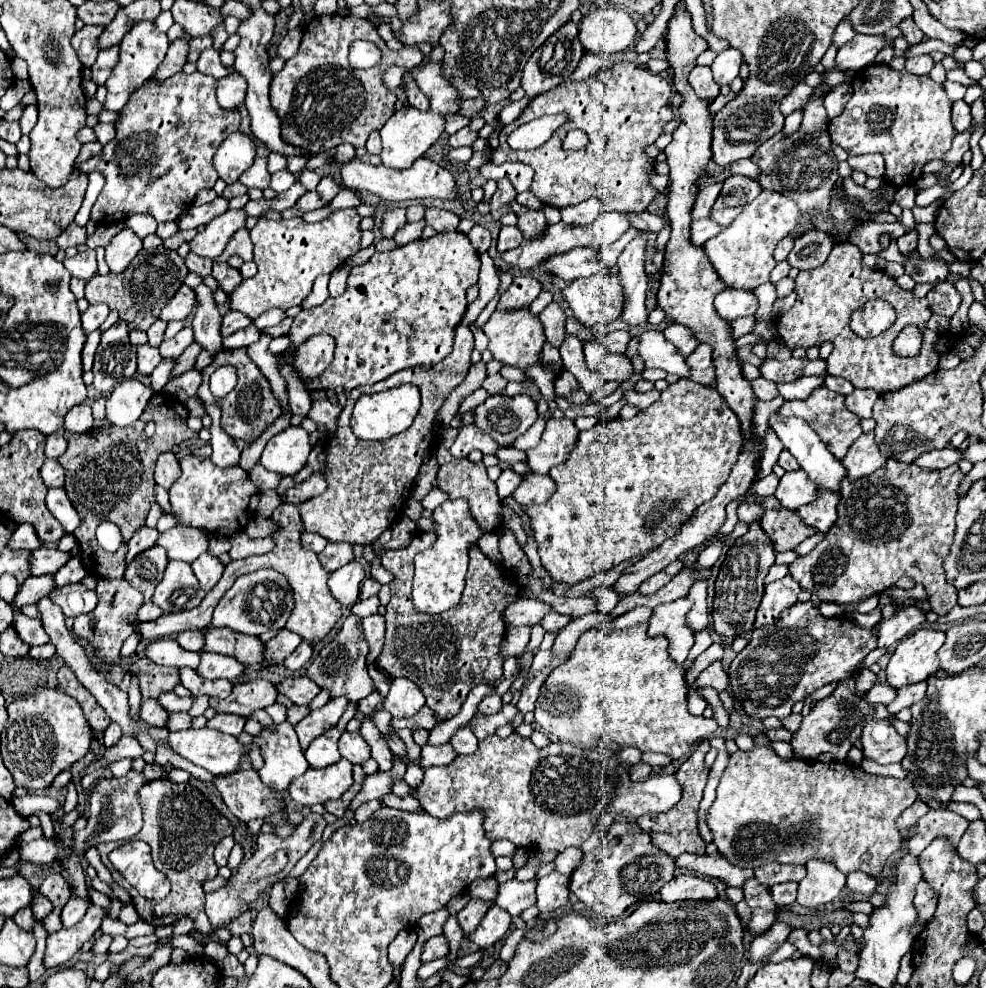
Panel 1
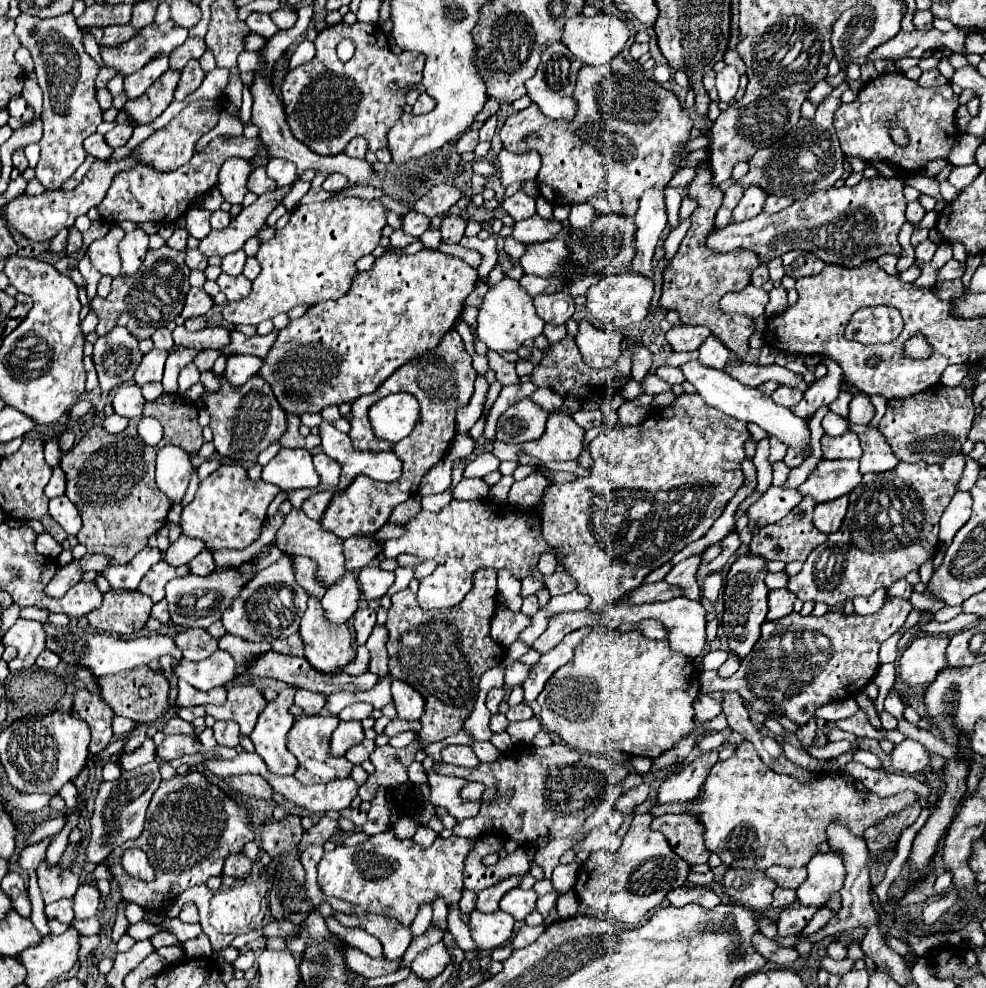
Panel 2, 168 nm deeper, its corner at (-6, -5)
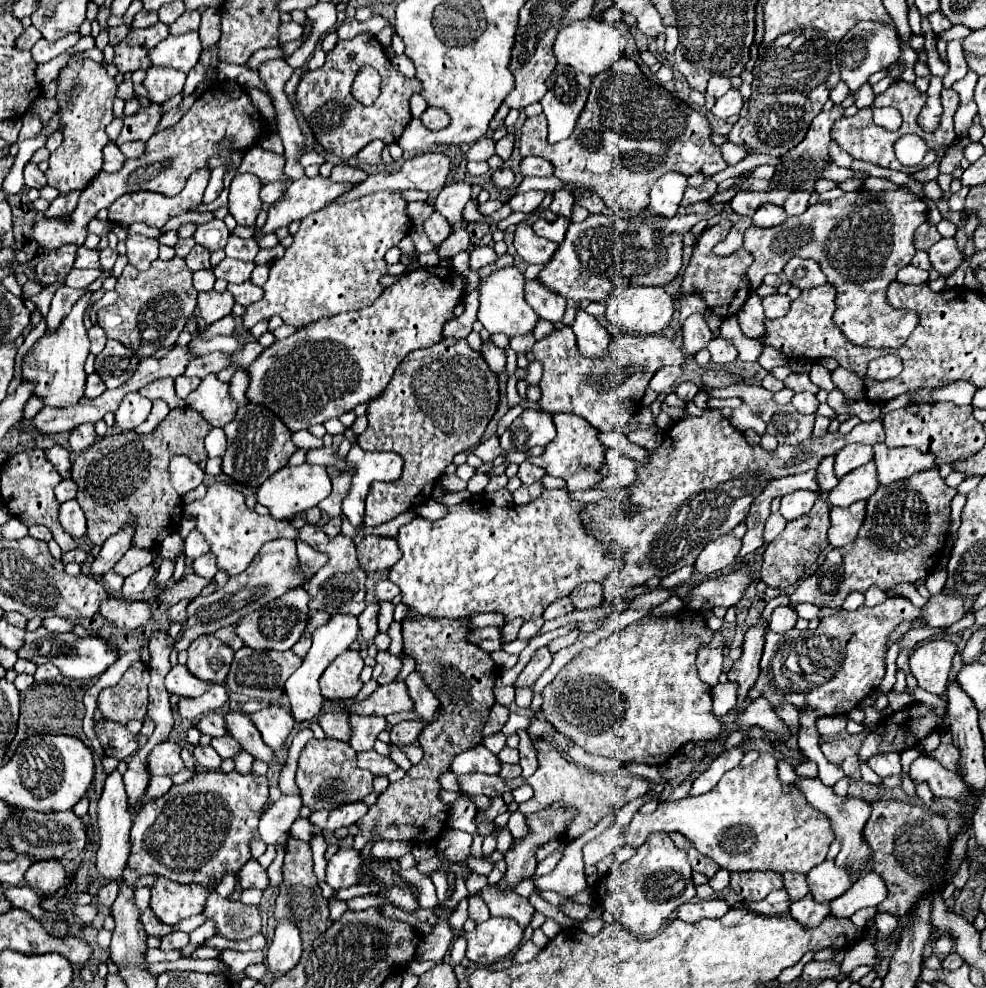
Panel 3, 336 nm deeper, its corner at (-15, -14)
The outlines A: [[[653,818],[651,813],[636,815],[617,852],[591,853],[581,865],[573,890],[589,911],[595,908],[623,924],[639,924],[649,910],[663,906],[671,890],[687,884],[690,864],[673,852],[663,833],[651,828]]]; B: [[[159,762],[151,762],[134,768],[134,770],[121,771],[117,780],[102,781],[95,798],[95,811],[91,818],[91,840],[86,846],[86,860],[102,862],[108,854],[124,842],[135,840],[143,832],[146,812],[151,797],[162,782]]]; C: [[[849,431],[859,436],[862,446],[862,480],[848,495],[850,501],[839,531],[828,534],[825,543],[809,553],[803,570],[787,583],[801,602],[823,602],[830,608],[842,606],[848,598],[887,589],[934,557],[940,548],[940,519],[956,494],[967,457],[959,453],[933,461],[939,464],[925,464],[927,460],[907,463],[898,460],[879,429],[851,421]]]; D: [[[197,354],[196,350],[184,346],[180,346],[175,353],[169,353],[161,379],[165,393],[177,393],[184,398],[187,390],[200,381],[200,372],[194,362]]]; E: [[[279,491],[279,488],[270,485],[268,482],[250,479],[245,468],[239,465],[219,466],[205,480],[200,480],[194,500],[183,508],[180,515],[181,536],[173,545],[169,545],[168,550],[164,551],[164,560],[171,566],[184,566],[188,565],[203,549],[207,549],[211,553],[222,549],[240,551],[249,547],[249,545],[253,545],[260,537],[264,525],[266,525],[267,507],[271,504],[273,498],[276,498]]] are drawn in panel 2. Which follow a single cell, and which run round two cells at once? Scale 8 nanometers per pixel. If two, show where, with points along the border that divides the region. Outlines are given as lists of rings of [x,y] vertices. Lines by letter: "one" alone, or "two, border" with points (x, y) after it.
A: one
B: one
C: two, border (899, 460), (892, 469), (881, 472), (868, 472), (862, 475)
D: two, border (193, 361), (178, 374), (176, 378), (177, 392)
E: two, border (182, 534), (197, 537), (204, 543), (206, 548)

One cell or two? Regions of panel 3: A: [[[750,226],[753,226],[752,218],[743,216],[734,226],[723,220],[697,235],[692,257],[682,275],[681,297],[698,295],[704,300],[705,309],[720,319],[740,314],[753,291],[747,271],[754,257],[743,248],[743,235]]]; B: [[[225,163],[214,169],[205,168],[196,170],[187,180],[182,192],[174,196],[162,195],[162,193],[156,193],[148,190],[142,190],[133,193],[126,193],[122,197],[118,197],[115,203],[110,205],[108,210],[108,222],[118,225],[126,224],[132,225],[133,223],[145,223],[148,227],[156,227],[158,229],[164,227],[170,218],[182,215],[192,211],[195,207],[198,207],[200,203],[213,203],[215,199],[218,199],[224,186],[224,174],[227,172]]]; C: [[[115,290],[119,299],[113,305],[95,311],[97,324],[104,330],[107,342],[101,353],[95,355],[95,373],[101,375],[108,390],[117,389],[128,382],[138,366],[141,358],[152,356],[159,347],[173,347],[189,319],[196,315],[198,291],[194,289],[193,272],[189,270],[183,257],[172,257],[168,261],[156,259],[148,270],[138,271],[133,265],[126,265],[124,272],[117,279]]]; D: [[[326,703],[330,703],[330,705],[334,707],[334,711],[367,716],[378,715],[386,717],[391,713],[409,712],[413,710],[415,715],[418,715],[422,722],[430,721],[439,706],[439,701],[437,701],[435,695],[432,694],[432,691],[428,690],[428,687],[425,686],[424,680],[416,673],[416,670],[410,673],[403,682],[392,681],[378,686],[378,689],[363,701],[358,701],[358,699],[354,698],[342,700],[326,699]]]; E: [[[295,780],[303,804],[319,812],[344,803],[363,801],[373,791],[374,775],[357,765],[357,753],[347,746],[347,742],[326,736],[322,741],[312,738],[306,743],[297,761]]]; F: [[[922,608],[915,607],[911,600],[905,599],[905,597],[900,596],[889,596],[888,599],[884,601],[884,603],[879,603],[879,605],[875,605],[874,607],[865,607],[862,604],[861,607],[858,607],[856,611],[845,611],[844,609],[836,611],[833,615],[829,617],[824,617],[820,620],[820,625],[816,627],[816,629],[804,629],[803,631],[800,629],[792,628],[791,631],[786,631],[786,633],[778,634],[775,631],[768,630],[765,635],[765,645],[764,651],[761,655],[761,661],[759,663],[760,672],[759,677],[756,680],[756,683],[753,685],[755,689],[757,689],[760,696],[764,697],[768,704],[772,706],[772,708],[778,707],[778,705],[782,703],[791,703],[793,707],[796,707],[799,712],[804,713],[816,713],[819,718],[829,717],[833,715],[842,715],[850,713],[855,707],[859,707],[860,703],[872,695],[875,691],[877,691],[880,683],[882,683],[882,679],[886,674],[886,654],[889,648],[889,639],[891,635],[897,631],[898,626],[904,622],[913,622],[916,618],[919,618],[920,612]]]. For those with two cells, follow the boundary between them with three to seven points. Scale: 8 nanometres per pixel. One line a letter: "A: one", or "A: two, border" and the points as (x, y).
A: two, border (732, 225), (725, 237), (713, 249), (717, 254), (725, 255), (740, 247), (742, 248)
B: two, border (211, 170), (201, 199), (202, 202)
C: two, border (107, 340), (119, 340), (141, 357)
D: two, border (403, 682), (407, 695), (412, 701), (413, 709)
E: one
F: one

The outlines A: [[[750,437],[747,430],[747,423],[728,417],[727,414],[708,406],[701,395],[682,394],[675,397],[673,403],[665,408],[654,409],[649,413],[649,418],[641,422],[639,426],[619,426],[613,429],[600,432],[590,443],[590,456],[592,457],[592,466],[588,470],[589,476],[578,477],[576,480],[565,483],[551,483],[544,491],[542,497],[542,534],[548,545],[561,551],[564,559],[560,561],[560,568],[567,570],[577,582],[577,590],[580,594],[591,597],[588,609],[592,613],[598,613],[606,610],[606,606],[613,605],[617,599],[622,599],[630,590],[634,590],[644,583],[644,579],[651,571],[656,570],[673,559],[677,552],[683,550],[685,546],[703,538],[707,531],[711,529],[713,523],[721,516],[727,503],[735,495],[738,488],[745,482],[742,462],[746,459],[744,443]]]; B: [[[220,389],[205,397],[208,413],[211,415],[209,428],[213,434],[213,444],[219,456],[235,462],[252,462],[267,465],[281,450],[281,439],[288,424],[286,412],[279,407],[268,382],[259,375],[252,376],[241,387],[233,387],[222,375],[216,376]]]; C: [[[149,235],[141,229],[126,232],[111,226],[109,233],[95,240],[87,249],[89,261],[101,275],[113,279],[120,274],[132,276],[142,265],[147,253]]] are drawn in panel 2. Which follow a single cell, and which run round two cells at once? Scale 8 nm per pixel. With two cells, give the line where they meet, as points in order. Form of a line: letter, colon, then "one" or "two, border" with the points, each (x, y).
A: one
B: two, border (280, 443), (274, 441), (268, 445), (256, 457), (257, 462)
C: two, border (126, 233), (117, 244), (117, 251), (121, 261), (120, 272)

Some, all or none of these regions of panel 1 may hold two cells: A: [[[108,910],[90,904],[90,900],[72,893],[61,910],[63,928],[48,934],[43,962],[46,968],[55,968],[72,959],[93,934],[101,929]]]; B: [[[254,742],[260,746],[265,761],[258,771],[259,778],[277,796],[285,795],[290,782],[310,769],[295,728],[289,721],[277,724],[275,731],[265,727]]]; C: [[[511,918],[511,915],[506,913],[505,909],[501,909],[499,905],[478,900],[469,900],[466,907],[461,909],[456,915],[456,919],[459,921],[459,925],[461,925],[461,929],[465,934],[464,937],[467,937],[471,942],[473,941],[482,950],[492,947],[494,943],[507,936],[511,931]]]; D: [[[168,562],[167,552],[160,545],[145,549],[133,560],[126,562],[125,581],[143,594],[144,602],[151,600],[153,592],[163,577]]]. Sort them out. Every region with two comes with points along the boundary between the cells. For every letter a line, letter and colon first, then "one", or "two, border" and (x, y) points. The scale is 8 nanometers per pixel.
A: two, border (89, 903), (84, 914), (76, 923), (70, 927), (63, 928)
B: one
C: two, border (492, 904), (480, 921), (468, 938)
D: one

